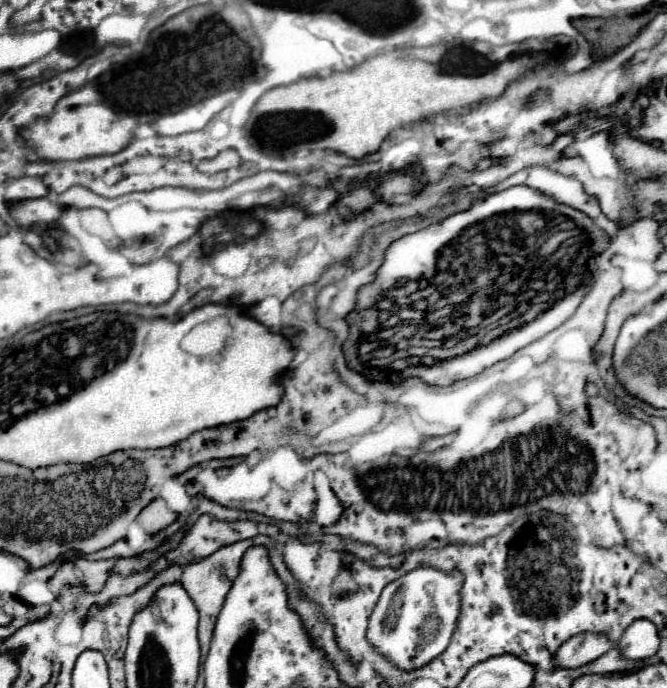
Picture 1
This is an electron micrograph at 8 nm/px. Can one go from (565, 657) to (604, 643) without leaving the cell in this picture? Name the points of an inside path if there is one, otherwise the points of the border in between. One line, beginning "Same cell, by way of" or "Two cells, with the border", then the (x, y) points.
Same cell, by way of (567, 661)

